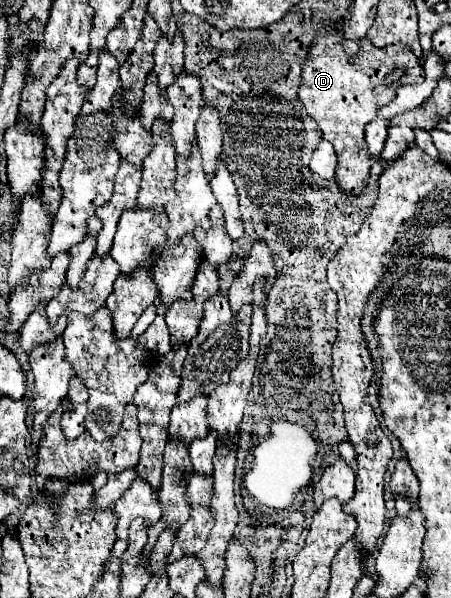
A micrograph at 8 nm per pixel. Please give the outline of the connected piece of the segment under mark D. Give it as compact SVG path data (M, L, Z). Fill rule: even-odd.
M340 27L326 31L322 37L316 37L314 45L312 45L312 53L310 59L304 63L304 71L302 71L302 85L298 91L298 97L302 101L302 105L306 107L306 111L316 119L316 123L322 129L322 135L326 141L330 141L336 149L338 155L338 163L336 163L336 183L340 187L340 191L348 197L358 197L366 185L368 185L368 177L370 177L370 153L364 141L364 127L376 119L378 109L388 105L394 97L396 97L396 89L400 85L414 85L414 83L422 83L424 81L424 69L420 67L420 61L416 59L416 55L410 49L400 49L398 45L386 45L382 49L376 49L368 39L362 41L354 41L342 37ZM394 69L404 69L408 71L408 81L396 81L386 85L384 79L388 73L392 73Z

